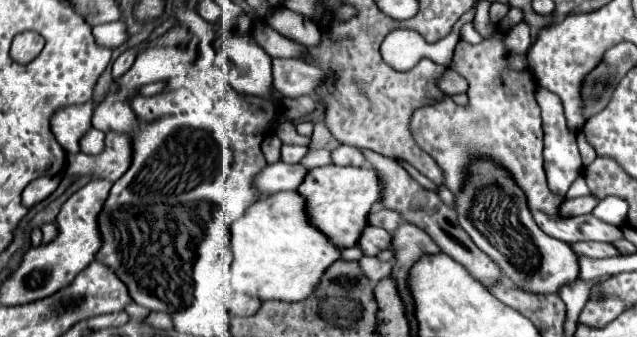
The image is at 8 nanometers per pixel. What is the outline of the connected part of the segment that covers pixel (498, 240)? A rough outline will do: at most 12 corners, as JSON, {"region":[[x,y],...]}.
{"region":[[480,162],[456,196],[462,228],[524,292],[578,280],[524,192]]}

